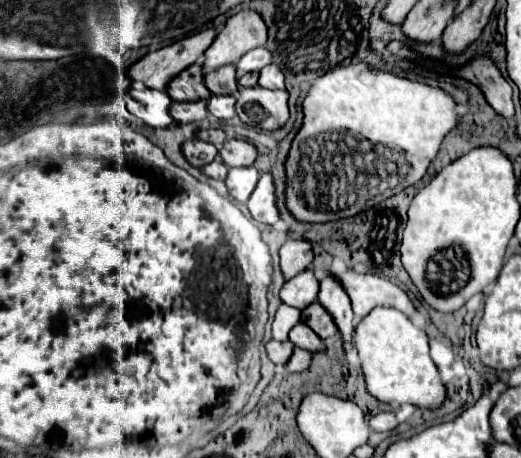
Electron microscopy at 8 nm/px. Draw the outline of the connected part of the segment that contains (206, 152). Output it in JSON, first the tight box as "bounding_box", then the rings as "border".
{"bounding_box":[182,139,218,167],"border":[[[190,139],[182,145],[182,153],[192,165],[204,167],[206,163],[214,161],[214,157],[218,155],[218,149],[212,143],[206,143],[200,139]]]}

